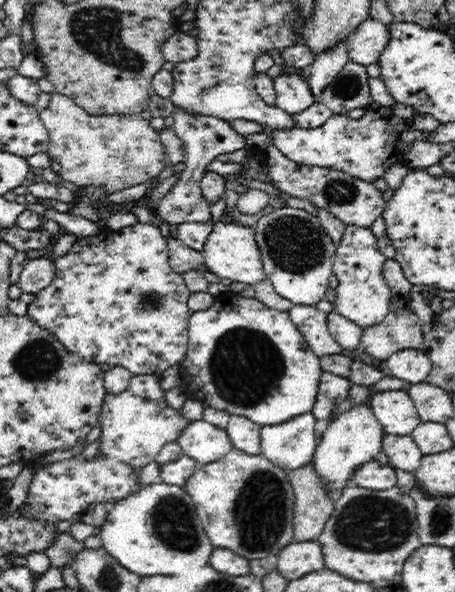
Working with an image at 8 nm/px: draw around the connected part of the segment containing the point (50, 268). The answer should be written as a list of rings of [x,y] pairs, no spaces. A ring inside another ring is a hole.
[[[37,255],[24,264],[18,282],[21,290],[36,295],[51,286],[56,275],[56,266],[49,255]]]

